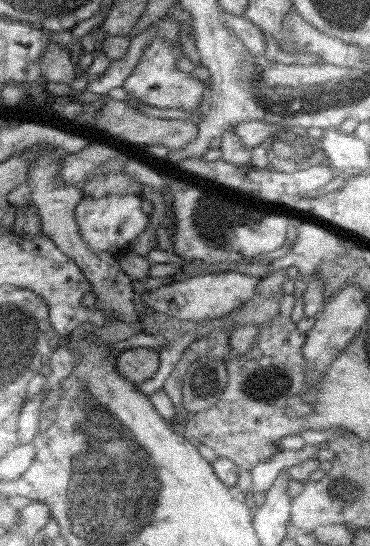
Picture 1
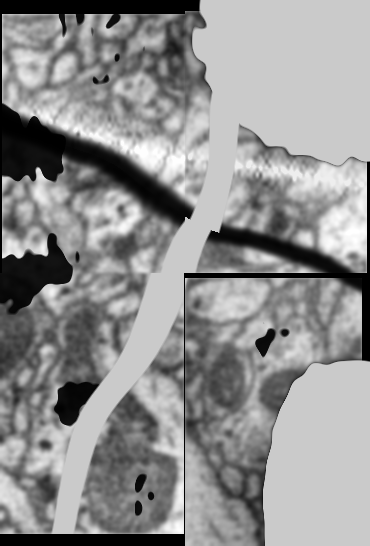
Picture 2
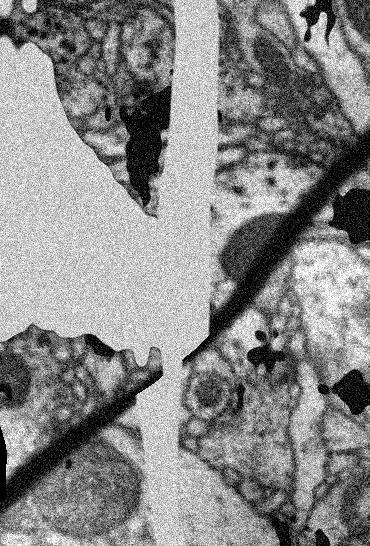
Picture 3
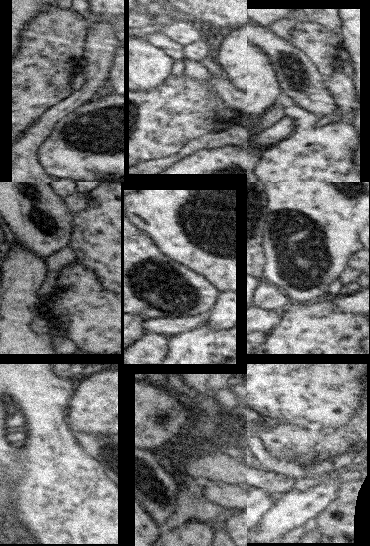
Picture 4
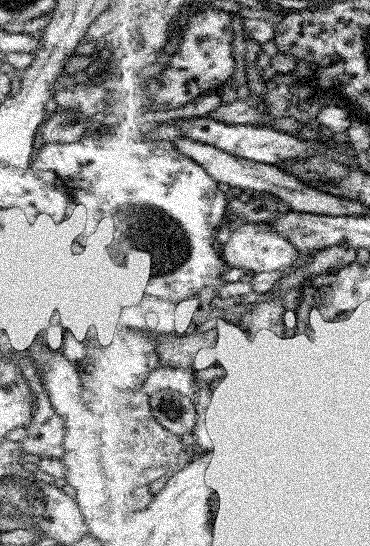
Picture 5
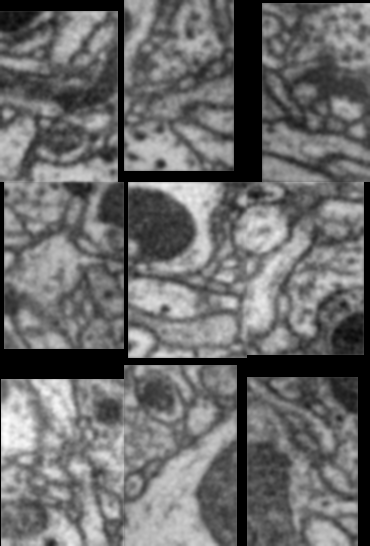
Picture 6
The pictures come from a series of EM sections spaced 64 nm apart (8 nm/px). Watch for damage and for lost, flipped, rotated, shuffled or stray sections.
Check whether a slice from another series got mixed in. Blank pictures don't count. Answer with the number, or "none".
4

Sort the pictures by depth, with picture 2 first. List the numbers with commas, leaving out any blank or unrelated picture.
2, 1, 6, 5, 3

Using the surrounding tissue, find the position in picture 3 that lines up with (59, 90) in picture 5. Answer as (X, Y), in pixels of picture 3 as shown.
(343, 122)

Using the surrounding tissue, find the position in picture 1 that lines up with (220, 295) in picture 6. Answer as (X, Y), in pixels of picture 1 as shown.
(157, 290)

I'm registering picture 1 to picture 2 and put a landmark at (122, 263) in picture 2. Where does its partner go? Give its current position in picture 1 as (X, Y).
(122, 267)

